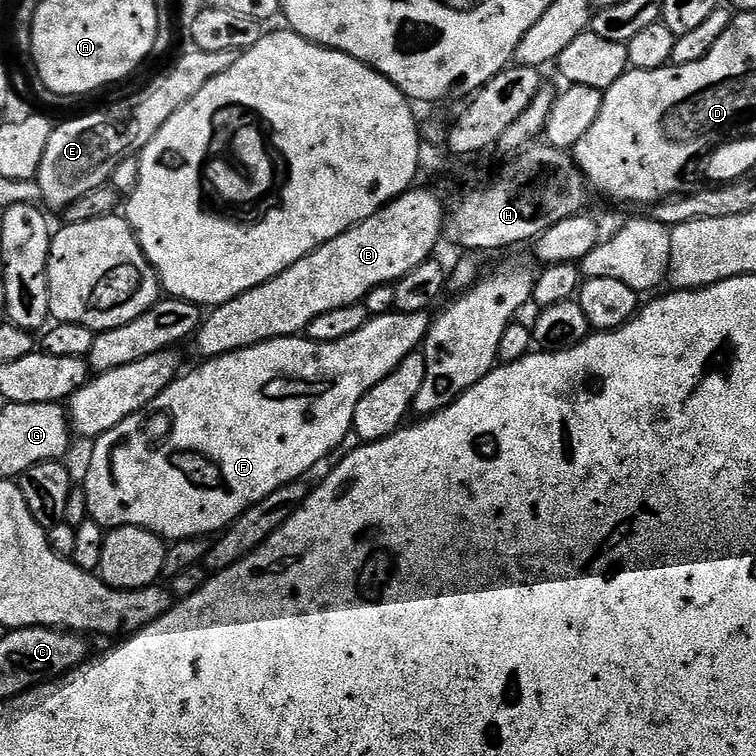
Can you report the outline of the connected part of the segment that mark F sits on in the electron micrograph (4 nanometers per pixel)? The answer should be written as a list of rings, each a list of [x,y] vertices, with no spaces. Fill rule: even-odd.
[[[395,310],[384,313],[383,316],[372,316],[362,326],[362,330],[354,330],[341,340],[334,342],[314,342],[303,335],[284,336],[280,340],[265,340],[263,344],[255,344],[249,348],[243,348],[237,352],[228,352],[225,356],[213,356],[205,359],[204,364],[197,366],[193,372],[185,371],[172,381],[165,392],[158,394],[154,402],[142,411],[128,416],[114,430],[95,437],[92,448],[92,457],[88,460],[88,473],[84,476],[82,487],[84,497],[88,503],[88,515],[98,521],[103,528],[146,528],[154,535],[168,542],[177,540],[194,540],[207,537],[207,532],[219,534],[232,523],[233,520],[244,513],[252,504],[262,502],[274,490],[278,490],[287,484],[295,484],[311,470],[315,464],[320,464],[347,436],[352,432],[354,422],[354,410],[358,410],[358,402],[386,374],[390,374],[402,362],[402,358],[409,356],[423,345],[424,338],[428,334],[429,317],[423,312],[397,312]]]

